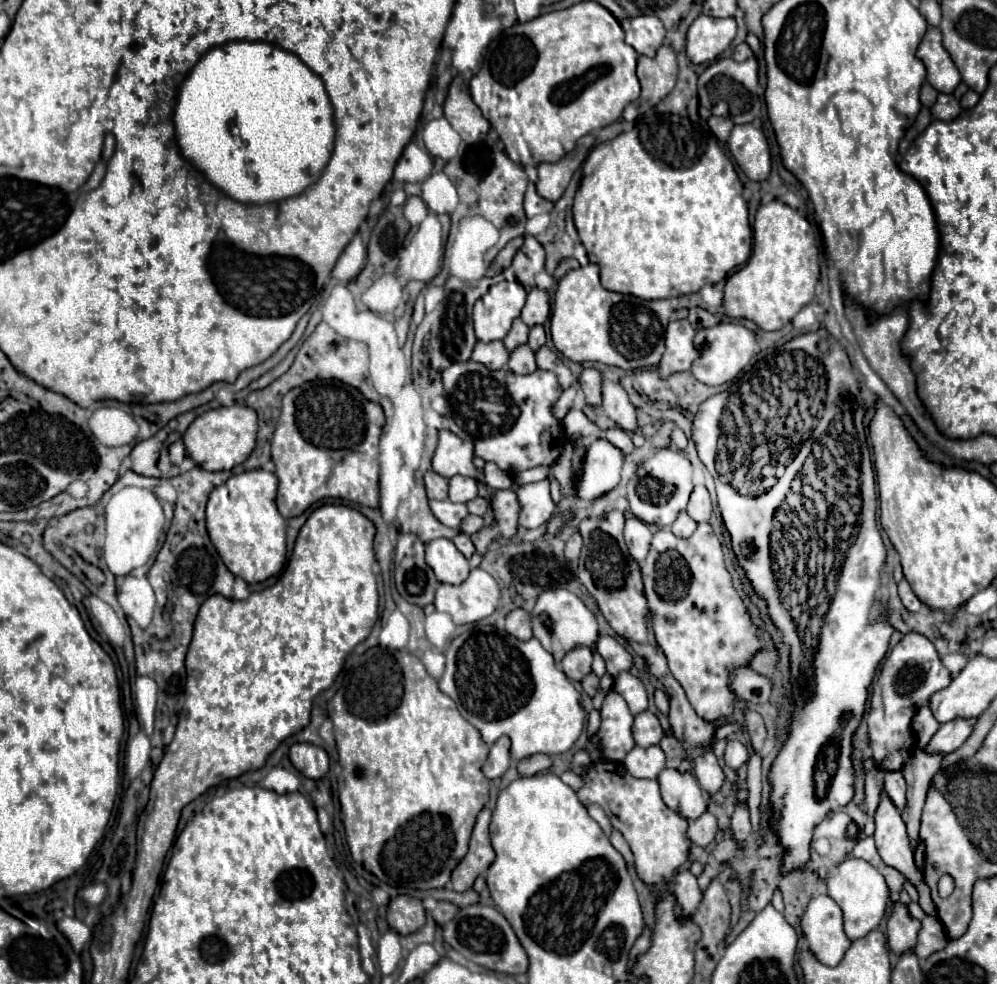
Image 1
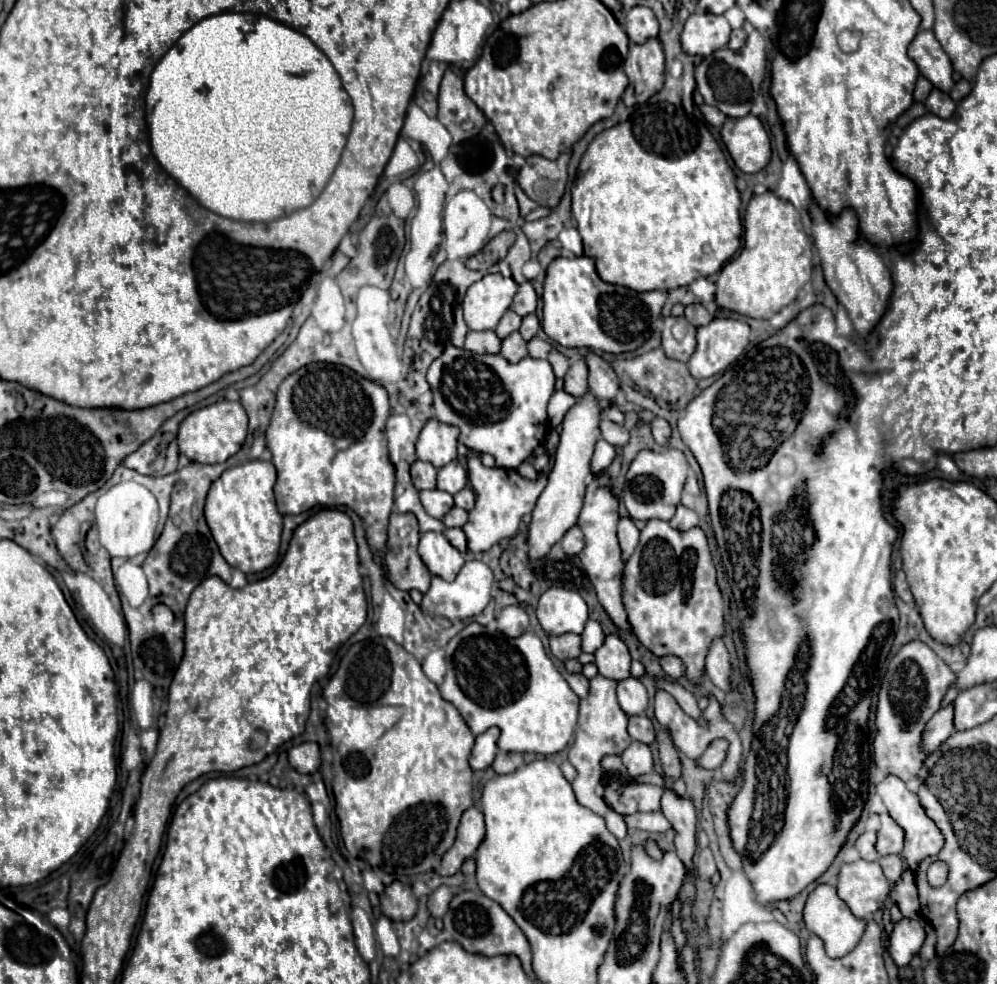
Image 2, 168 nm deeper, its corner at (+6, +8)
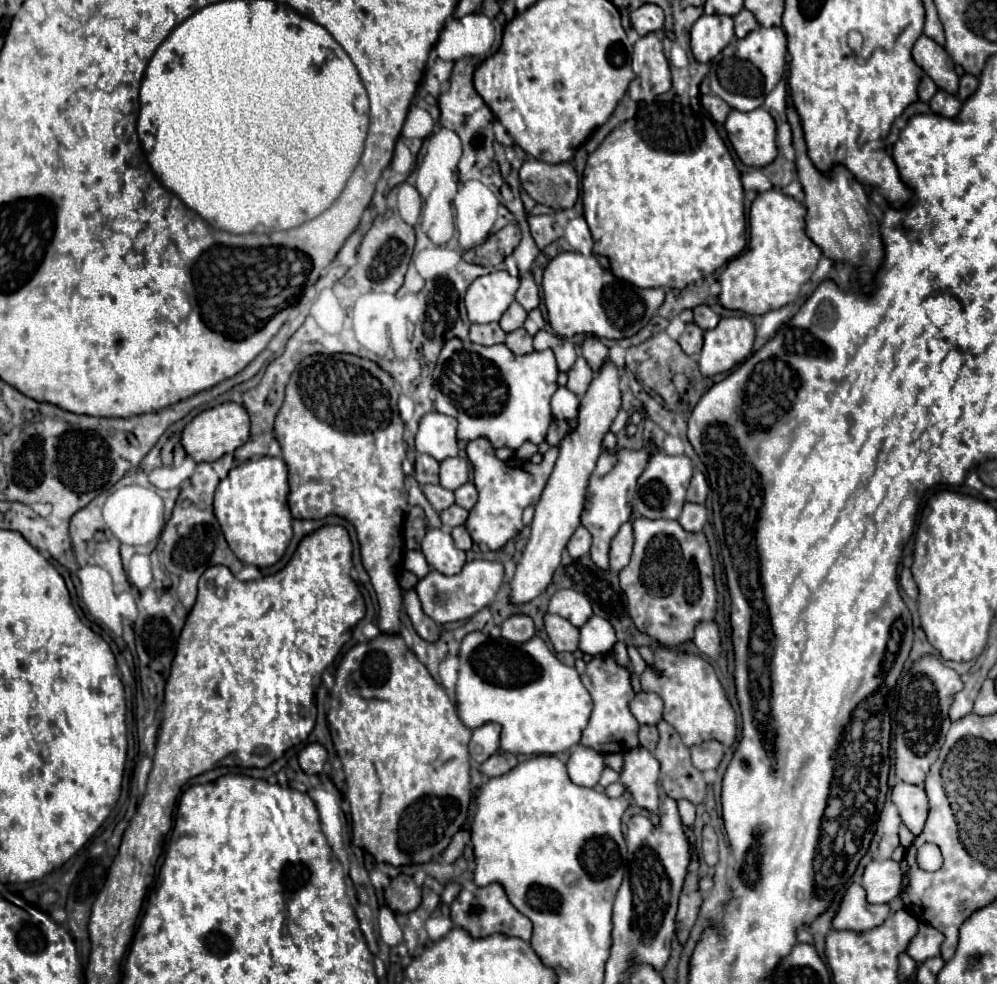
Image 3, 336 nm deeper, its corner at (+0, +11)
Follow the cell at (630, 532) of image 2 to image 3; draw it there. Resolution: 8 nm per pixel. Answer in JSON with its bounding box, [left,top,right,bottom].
[610,522,634,572]

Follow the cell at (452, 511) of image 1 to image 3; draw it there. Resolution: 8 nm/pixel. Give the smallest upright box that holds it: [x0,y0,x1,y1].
[422,484,454,512]

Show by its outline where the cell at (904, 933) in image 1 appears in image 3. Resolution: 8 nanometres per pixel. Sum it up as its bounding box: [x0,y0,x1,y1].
[906,924,944,964]

